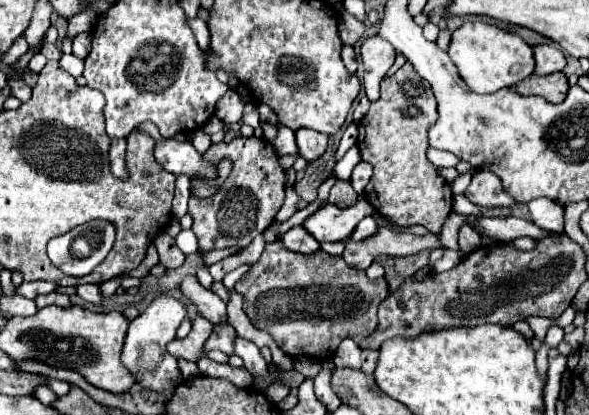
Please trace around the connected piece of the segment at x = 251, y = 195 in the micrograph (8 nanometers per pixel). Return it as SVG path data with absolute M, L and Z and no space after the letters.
M234 137L230 143L212 145L204 153L206 161L218 165L220 159L230 157L234 161L234 169L228 181L212 199L196 199L190 197L188 213L194 219L192 231L198 237L198 249L202 253L212 249L226 249L226 247L246 247L254 241L254 237L266 231L280 211L284 203L284 171L278 165L278 155L274 147L266 139L258 137Z

